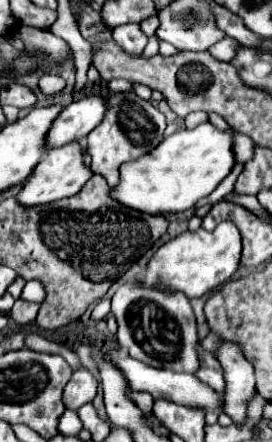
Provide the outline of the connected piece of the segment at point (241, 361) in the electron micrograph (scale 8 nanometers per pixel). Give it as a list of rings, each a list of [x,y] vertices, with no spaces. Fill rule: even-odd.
[[[224,342],[216,352],[222,368],[226,370],[226,392],[224,398],[224,412],[234,420],[242,422],[246,418],[246,402],[254,396],[254,368],[242,356],[238,344]]]

